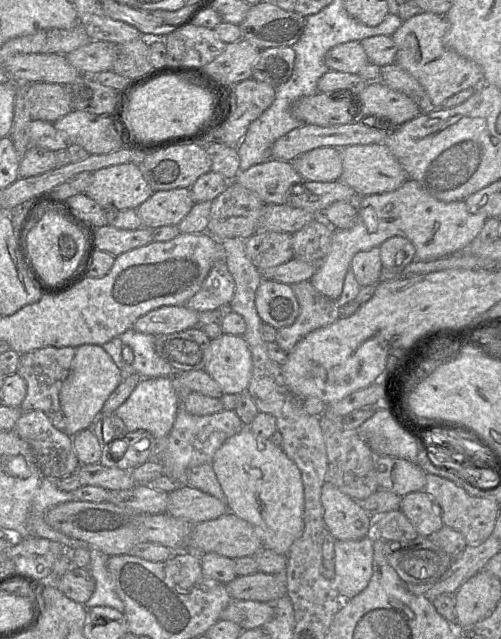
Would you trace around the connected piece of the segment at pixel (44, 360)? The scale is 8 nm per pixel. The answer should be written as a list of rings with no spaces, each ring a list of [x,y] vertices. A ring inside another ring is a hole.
[[[45,347],[20,354],[17,374],[26,382],[26,396],[20,405],[23,412],[32,410],[42,411],[50,420],[53,427],[64,431],[65,416],[61,409],[59,394],[63,382],[67,378],[76,348]]]

